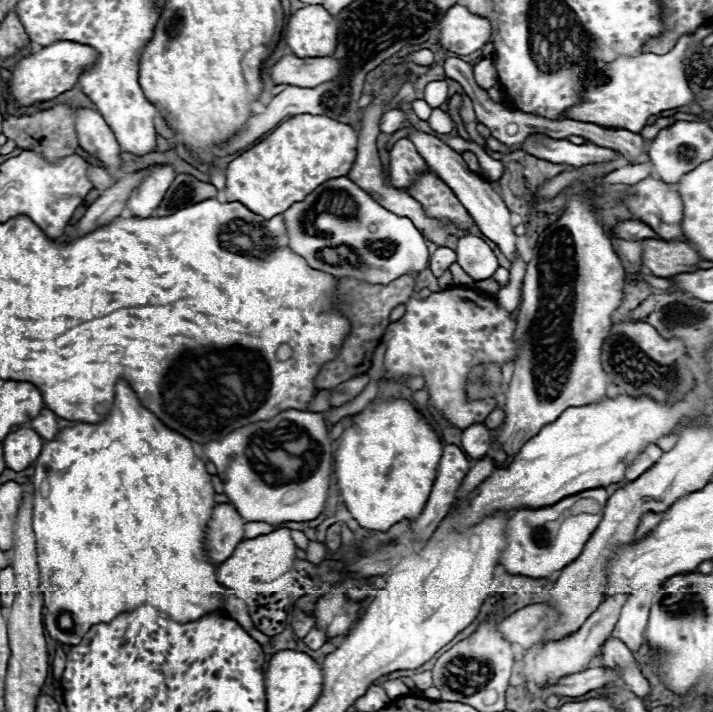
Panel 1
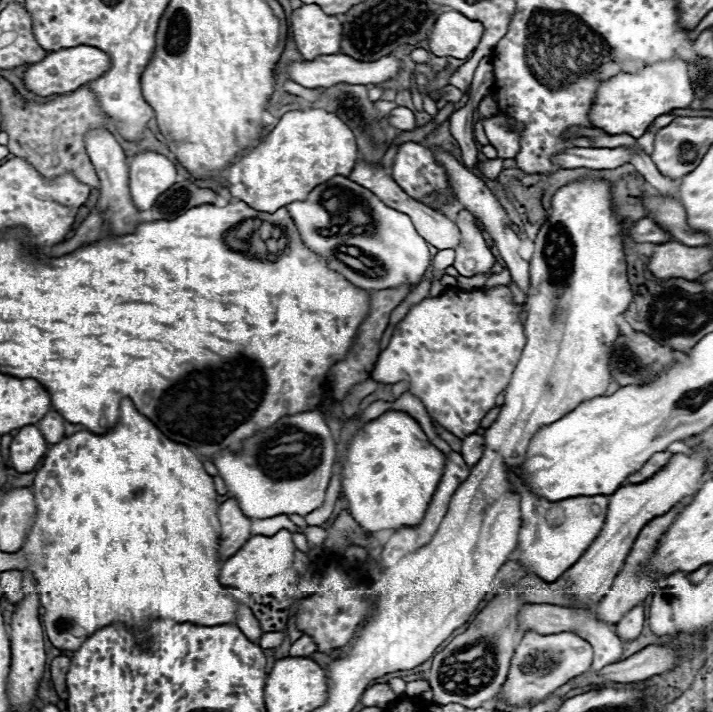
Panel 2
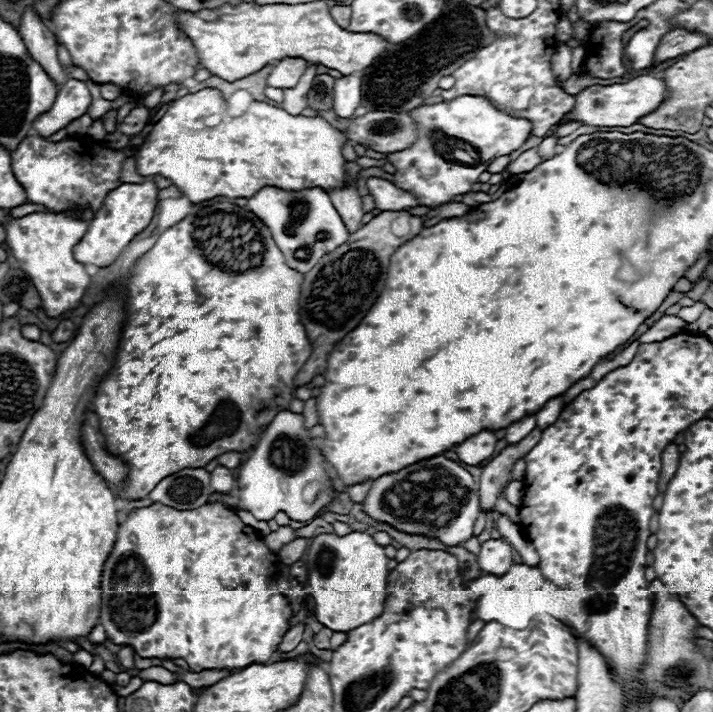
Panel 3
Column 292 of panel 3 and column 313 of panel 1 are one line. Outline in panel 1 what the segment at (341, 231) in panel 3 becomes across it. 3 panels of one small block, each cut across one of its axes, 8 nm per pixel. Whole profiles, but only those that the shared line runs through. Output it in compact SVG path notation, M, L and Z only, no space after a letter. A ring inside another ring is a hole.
M346 176L332 178L320 184L302 202L292 204L284 214L288 248L302 256L310 268L322 270L332 276L358 276L372 284L390 284L406 272L420 272L428 266L430 254L424 236L404 216L396 216L372 200L362 188L358 188ZM374 242L382 242L380 250L372 250ZM348 246L356 254L356 264L326 264L316 256L324 248Z

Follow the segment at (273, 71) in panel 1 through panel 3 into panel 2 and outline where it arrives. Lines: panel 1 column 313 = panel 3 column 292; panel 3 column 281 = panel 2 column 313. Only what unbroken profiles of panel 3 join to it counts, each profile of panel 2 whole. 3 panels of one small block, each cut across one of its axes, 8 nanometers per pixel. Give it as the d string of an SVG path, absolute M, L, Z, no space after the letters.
M332 54L332 56L320 56L316 60L310 62L294 62L288 66L288 74L290 78L304 86L304 88L330 88L336 84L362 84L362 86L370 86L370 84L382 84L388 82L392 78L396 78L402 70L402 60L396 56L382 56L382 60L374 60L374 62L362 62L362 60L354 60L346 54Z

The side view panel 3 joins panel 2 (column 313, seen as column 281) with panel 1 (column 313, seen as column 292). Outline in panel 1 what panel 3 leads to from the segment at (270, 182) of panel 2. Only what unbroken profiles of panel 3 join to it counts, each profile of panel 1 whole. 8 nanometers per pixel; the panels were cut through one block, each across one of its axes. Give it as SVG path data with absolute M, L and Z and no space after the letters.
M296 114L228 164L224 196L228 202L240 202L264 220L270 220L294 202L302 202L326 180L346 176L354 164L356 144L356 132L348 124L322 114Z

